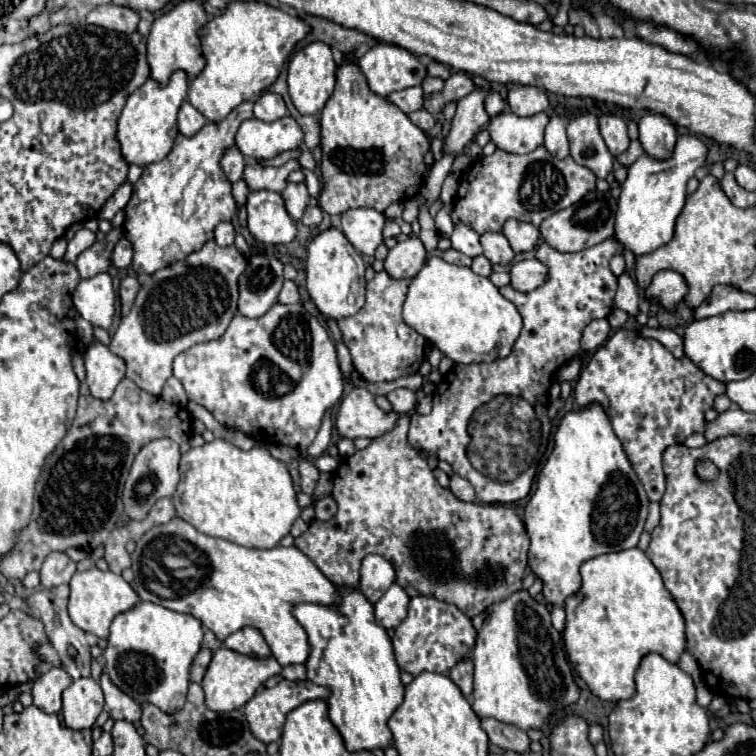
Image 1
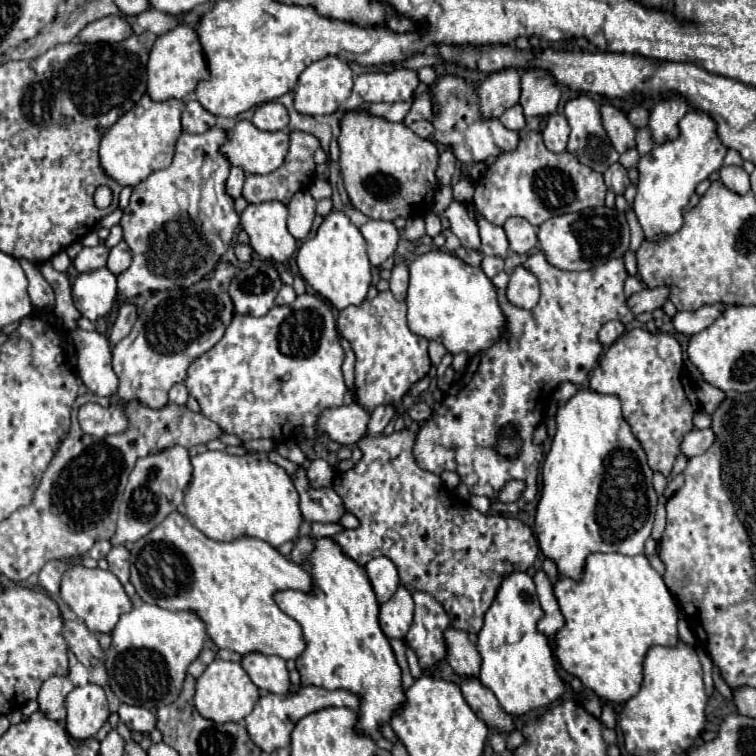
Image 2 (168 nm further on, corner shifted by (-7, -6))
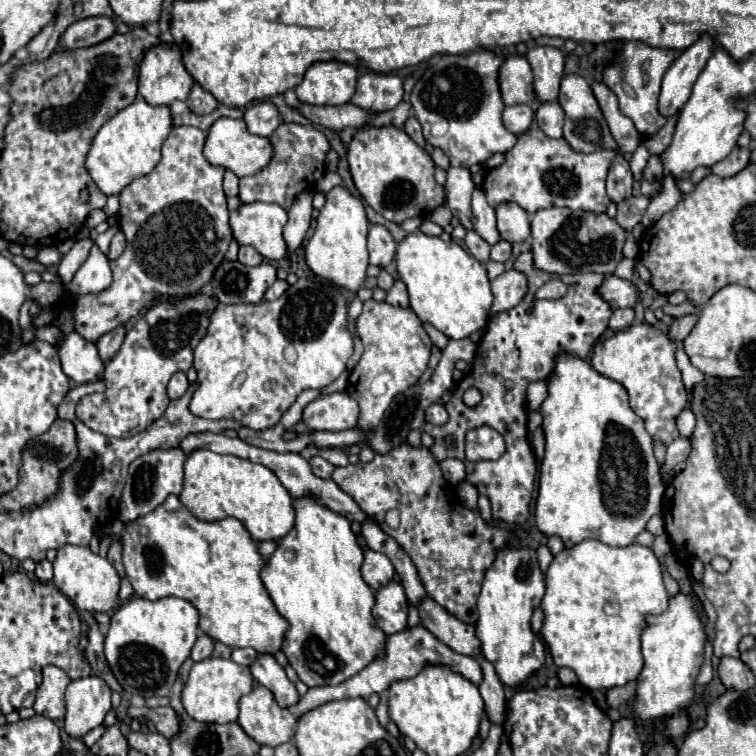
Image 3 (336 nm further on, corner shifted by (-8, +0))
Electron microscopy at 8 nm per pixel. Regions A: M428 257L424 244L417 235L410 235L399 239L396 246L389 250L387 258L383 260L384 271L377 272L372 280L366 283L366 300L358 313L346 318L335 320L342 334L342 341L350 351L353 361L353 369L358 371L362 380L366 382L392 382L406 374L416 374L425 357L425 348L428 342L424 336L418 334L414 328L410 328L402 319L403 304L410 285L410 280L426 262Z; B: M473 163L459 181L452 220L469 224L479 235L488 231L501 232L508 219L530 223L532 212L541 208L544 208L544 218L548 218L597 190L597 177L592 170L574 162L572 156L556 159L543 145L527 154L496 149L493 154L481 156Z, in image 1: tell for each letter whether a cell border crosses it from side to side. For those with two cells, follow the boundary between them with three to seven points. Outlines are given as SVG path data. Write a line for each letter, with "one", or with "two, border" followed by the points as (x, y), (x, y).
A: two, border (384, 271), (396, 279), (408, 277), (410, 279)
B: one

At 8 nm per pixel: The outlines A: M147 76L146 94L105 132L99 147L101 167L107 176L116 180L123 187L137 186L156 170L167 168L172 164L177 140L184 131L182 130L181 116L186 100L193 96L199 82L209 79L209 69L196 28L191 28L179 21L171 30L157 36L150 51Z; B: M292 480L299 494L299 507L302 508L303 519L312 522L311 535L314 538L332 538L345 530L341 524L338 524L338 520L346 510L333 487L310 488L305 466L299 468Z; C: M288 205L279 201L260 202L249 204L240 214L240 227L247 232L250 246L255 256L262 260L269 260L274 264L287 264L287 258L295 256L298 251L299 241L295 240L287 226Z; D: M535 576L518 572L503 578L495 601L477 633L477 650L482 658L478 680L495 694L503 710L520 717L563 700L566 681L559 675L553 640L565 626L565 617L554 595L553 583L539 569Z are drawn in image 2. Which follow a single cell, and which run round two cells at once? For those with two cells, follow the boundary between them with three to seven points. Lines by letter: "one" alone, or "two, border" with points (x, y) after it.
A: two, border (146, 94), (156, 101), (169, 97), (183, 98), (185, 100)
B: two, border (337, 522), (323, 523), (315, 521), (312, 523)
C: one
D: two, border (532, 577), (540, 606), (544, 612), (537, 623), (537, 628), (552, 640)

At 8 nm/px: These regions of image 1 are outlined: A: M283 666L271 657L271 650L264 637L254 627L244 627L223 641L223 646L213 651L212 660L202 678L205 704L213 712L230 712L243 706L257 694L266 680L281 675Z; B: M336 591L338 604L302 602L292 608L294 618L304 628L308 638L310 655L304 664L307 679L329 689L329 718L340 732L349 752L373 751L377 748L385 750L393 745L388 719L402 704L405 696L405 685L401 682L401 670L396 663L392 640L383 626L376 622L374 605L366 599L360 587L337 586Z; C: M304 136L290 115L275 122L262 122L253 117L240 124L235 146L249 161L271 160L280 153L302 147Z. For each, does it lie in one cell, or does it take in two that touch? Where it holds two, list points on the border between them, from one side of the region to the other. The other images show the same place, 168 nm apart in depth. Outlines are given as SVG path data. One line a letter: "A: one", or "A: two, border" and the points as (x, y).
A: two, border (223, 646), (246, 655), (270, 657)
B: one
C: one

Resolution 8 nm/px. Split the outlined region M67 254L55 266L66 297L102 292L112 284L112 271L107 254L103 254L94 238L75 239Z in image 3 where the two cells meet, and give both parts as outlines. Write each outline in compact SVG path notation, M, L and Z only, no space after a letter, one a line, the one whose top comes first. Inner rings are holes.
M86 238L85 240L75 239L74 245L67 254L61 256L59 264L55 266L58 279L61 280L61 285L65 286L71 282L72 277L78 271L78 268L84 264L88 258L89 249L92 248L94 238Z
M94 242L87 260L78 268L71 282L63 287L62 292L66 297L102 292L110 287L112 279L109 258Z

